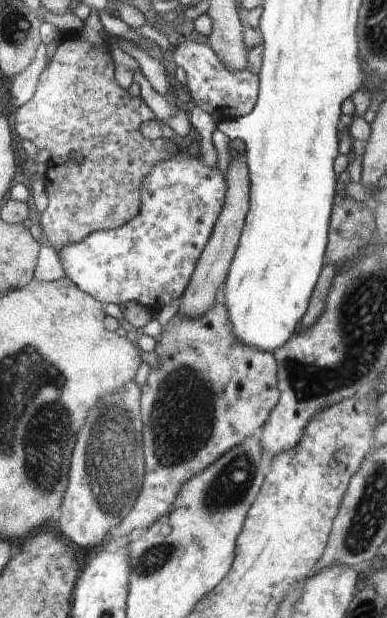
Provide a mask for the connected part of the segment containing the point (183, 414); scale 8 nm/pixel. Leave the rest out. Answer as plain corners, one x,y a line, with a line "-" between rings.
220,299
203,316
188,319
185,315
174,315
156,338
154,352
160,363
151,367
145,384
140,386
145,469
143,498
137,498
131,512
110,530
109,537
117,541
128,539
132,530
144,531
166,516
182,486
258,432
281,398
279,366
274,354
249,346
235,336
230,313

